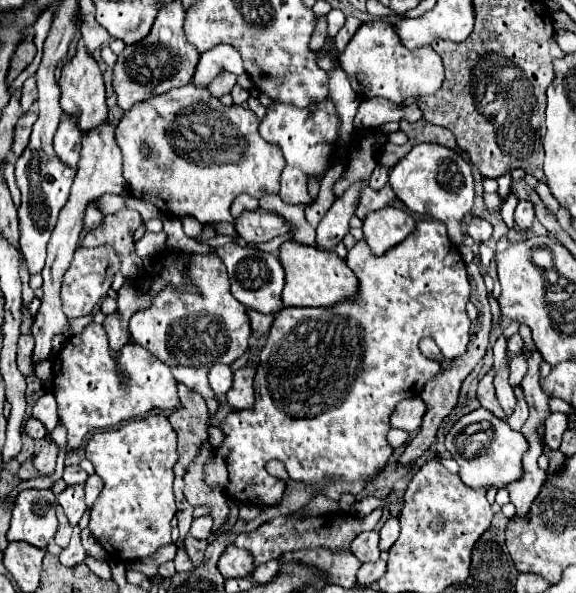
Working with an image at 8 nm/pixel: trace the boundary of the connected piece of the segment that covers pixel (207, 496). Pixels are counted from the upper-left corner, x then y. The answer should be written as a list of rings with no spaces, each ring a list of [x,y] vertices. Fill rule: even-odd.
[[[203,443],[197,461],[193,461],[193,465],[189,465],[189,469],[183,477],[183,481],[185,481],[183,493],[191,505],[209,505],[211,507],[209,515],[213,517],[213,531],[207,537],[207,541],[213,543],[213,539],[217,539],[217,529],[221,529],[221,521],[225,521],[225,517],[229,517],[229,507],[225,505],[223,487],[205,483],[205,463],[209,461],[209,457],[213,457],[213,447],[211,447],[211,443]]]

